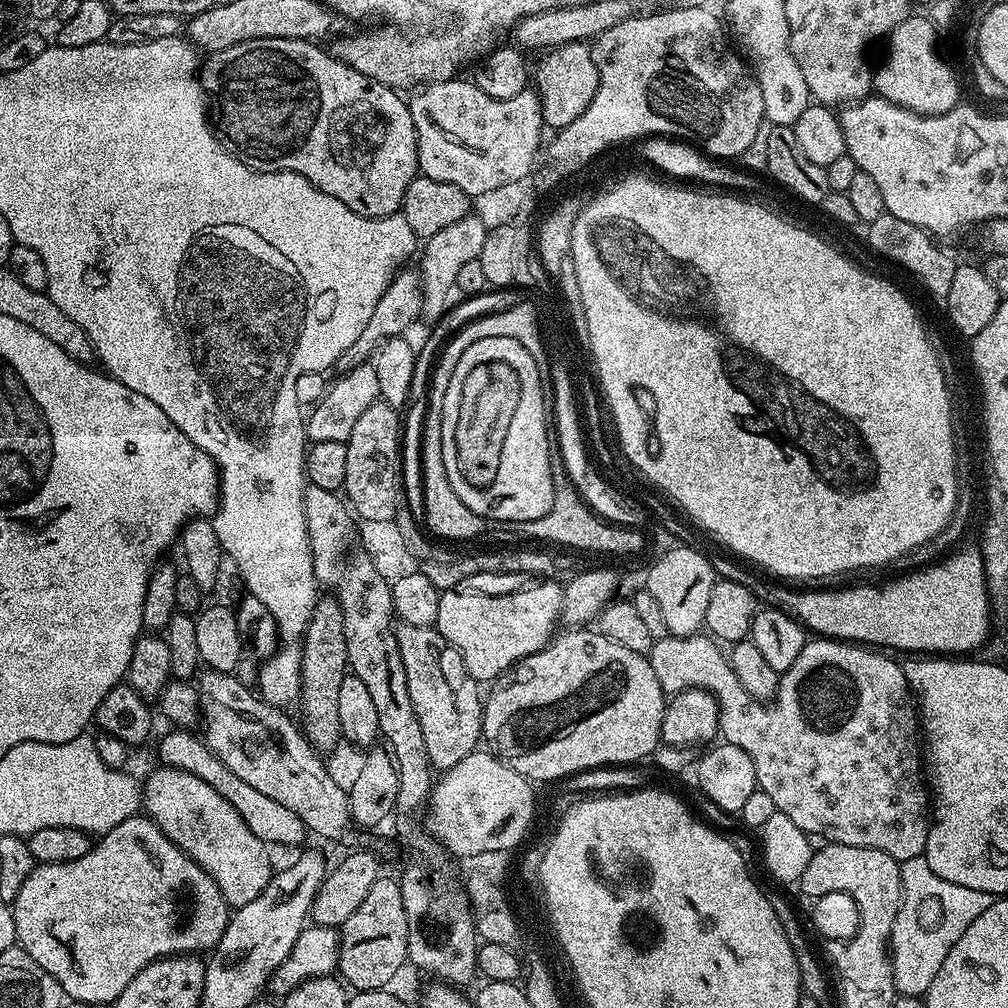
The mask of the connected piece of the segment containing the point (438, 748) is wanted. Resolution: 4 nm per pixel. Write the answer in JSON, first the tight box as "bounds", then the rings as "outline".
{"bounds":[395,623,482,770],"outline":[[[397,623],[395,625],[396,641],[402,658],[402,666],[406,670],[406,686],[410,690],[410,703],[414,706],[414,714],[418,714],[418,726],[422,726],[422,735],[426,742],[426,754],[430,754],[430,762],[433,769],[447,770],[455,766],[460,759],[466,758],[471,752],[477,751],[482,740],[482,688],[479,683],[468,688],[468,698],[456,700],[454,688],[448,686],[442,664],[438,656],[450,647],[450,642],[442,638],[442,634],[435,627],[410,626],[409,624]]]}

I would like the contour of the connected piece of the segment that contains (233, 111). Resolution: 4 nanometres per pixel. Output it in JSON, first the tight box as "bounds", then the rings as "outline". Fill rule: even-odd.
{"bounds":[202,38,418,216],"outline":[[[258,38],[250,42],[238,42],[238,46],[230,46],[221,52],[213,52],[202,64],[202,87],[204,95],[210,101],[210,124],[220,144],[238,162],[242,162],[255,172],[293,172],[306,178],[315,188],[330,194],[330,198],[338,198],[342,206],[350,206],[354,214],[363,216],[394,216],[403,209],[406,186],[416,175],[418,162],[418,146],[416,145],[416,127],[414,118],[408,109],[408,100],[397,89],[386,86],[382,82],[374,82],[374,78],[366,78],[366,74],[358,74],[348,64],[342,63],[331,51],[323,52],[319,43],[310,40],[291,40],[290,38]],[[256,71],[253,88],[240,84],[240,72]]]}

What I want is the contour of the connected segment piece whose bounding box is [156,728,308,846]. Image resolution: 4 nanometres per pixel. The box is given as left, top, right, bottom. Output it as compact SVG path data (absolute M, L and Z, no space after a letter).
M174 728L165 737L159 739L156 746L159 763L165 767L186 770L187 773L194 774L207 785L213 786L222 798L226 798L234 806L234 810L238 811L242 820L246 822L246 826L264 843L296 846L304 836L307 837L307 828L296 814L293 814L286 806L282 806L281 803L267 797L266 794L259 793L254 786L247 785L242 778L238 778L232 770L210 752L208 745L199 735L194 735L196 734L189 729Z

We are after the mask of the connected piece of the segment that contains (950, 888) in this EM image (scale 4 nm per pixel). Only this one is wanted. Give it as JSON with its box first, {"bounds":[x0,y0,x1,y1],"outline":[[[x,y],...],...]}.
{"bounds":[892,855,994,998],"outline":[[[924,855],[903,861],[900,877],[904,901],[900,903],[898,918],[892,927],[892,977],[900,996],[920,998],[928,991],[930,982],[934,982],[934,974],[942,970],[942,962],[946,962],[950,946],[954,946],[954,942],[966,934],[966,926],[970,926],[970,922],[974,922],[982,910],[990,910],[994,898],[982,890],[954,886],[954,882],[938,878],[938,874],[930,870],[930,862],[926,862]]]}

